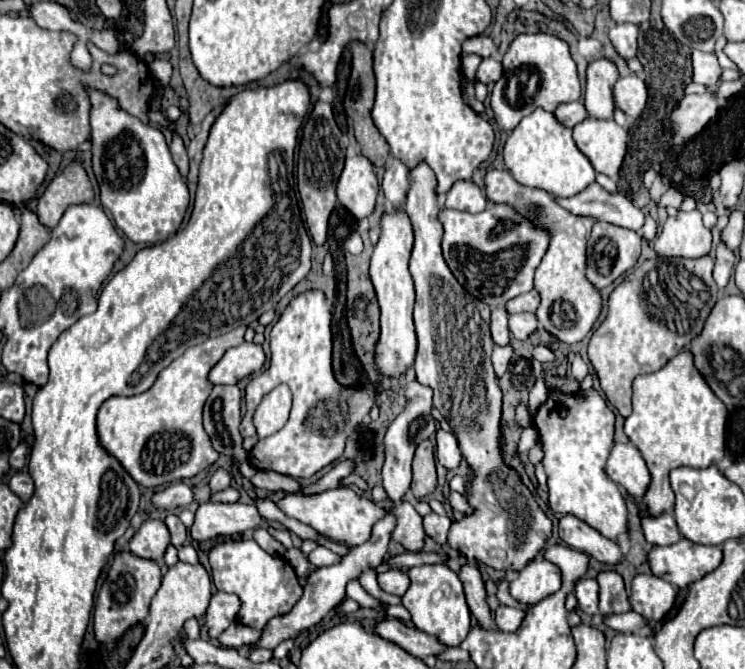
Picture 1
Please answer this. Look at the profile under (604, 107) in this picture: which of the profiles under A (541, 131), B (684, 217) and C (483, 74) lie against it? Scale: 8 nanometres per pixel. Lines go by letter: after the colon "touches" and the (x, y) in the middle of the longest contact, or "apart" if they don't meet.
A: apart
B: apart
C: apart

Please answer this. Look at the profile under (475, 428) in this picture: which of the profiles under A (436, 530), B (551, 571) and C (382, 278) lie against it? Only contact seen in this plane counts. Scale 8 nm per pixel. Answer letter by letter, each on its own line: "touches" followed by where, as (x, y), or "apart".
A: touches (448, 530)
B: touches (527, 562)
C: touches (413, 283)

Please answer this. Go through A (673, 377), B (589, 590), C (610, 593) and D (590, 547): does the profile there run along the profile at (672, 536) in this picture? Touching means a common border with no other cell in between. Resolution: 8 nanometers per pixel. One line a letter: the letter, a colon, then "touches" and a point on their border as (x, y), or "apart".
A: touches (656, 515)
B: apart
C: apart
D: apart

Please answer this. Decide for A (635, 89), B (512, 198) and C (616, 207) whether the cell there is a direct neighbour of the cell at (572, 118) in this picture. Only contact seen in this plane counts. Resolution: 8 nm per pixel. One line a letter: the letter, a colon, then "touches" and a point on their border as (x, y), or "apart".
A: apart
B: apart
C: apart

